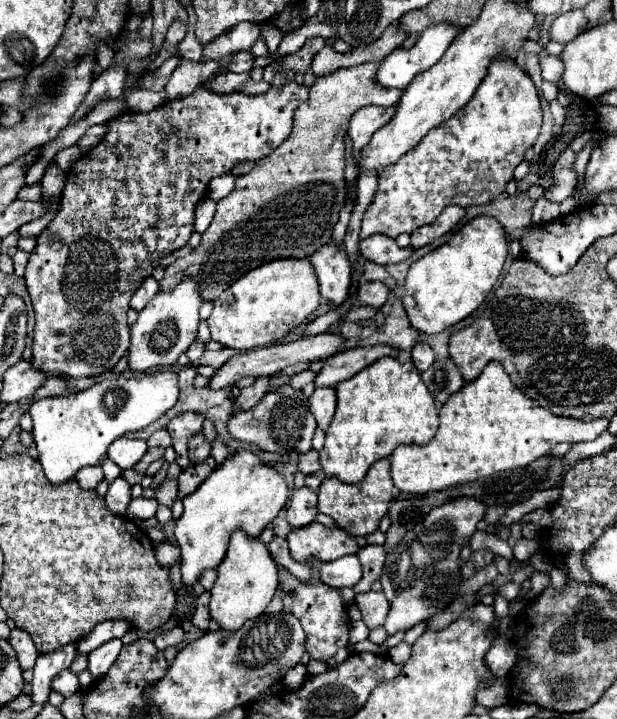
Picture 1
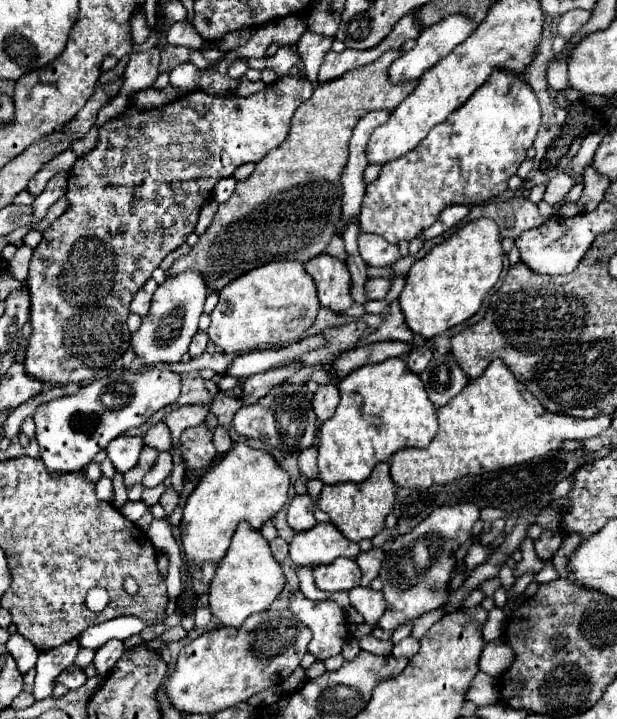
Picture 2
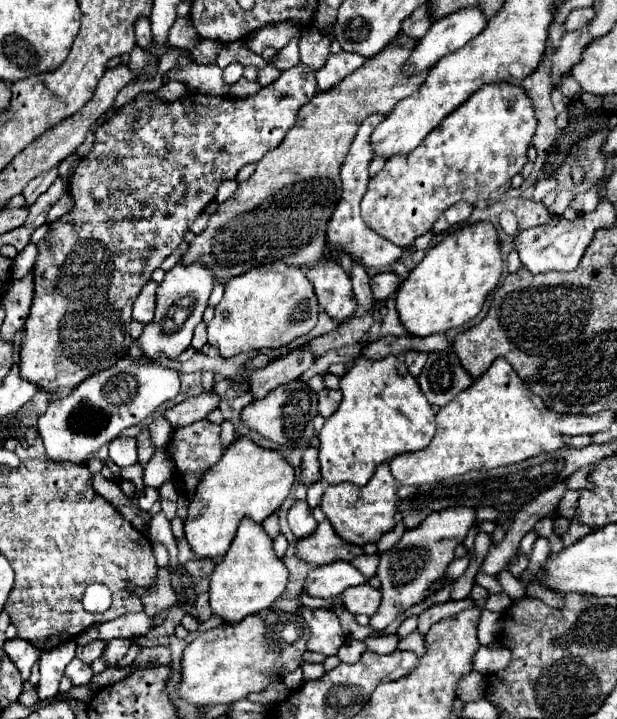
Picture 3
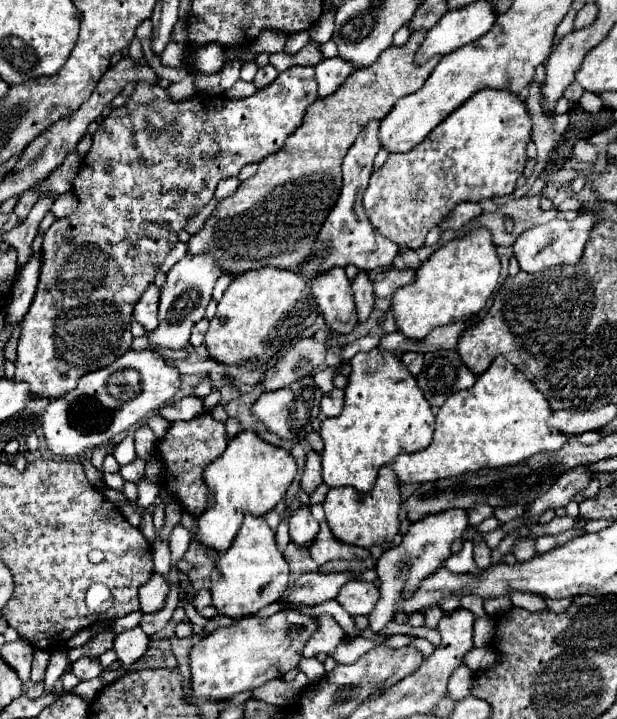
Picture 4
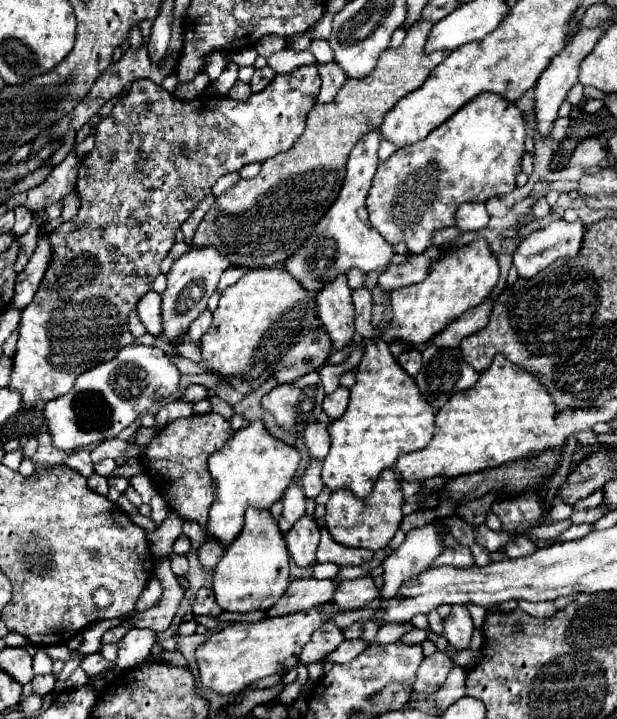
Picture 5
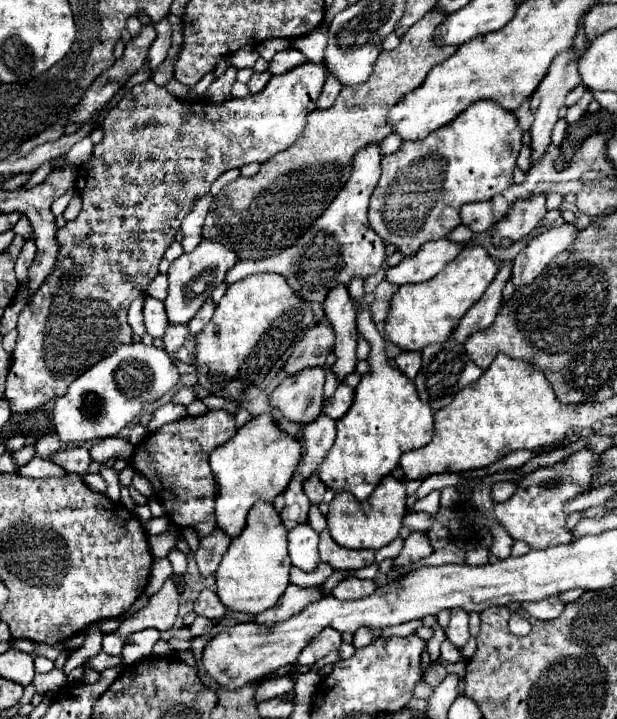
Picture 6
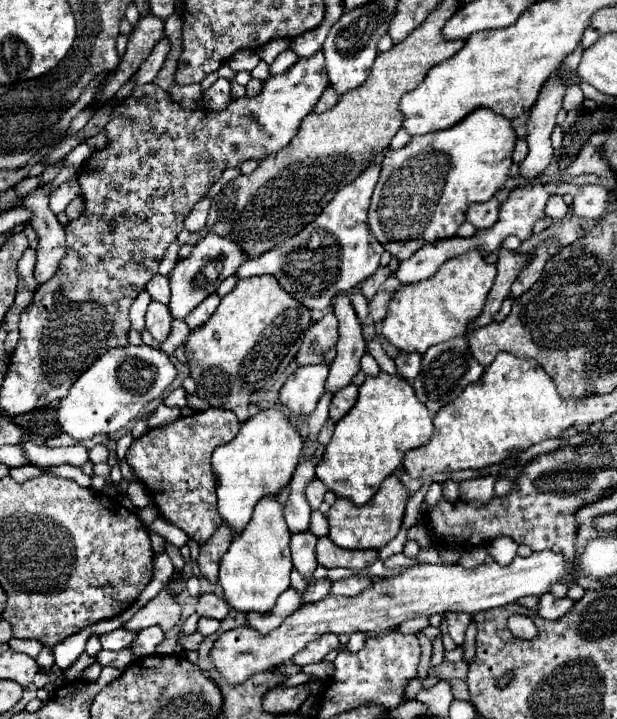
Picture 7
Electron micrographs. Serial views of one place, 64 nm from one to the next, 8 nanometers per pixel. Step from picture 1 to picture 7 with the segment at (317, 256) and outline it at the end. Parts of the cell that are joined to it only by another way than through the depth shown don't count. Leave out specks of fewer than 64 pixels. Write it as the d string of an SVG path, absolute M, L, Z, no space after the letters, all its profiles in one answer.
M338 292L332 298L332 312L338 318L338 344L336 358L330 364L330 374L326 380L328 392L338 392L348 386L360 370L360 358L364 354L362 324L354 312L354 306L346 292Z

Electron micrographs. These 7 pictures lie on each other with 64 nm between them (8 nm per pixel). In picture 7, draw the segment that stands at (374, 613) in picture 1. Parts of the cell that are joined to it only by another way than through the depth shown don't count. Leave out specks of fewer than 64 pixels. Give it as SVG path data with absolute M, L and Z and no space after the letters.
M352 576L352 578L346 578L346 580L334 582L332 584L332 594L336 594L336 596L358 596L364 590L368 590L370 586L372 586L372 580L370 578Z

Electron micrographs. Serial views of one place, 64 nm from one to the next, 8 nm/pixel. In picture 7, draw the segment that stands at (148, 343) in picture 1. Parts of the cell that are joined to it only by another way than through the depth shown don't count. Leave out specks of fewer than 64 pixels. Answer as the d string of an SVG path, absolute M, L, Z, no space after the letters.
M206 234L192 250L192 254L184 260L178 260L168 276L170 280L170 290L172 290L172 298L170 298L170 314L172 318L184 320L200 302L204 302L210 294L216 292L216 288L220 286L220 282L228 276L232 276L236 272L236 268L248 260L248 256L244 256L244 252L240 252L240 248L236 248L236 244L232 244L232 240L224 240L222 236L216 234Z

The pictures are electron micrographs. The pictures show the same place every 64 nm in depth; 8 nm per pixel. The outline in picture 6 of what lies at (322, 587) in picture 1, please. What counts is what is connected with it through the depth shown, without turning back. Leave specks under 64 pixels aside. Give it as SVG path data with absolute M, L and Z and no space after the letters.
M324 628L318 636L314 636L314 640L300 652L298 656L298 664L308 664L312 666L314 662L318 662L320 658L328 656L330 652L338 652L342 644L342 634L336 632L334 628Z

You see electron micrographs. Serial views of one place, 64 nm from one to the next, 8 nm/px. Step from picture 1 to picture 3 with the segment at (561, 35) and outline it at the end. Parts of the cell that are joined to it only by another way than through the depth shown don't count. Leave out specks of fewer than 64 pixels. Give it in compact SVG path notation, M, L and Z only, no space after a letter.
M592 8L572 10L572 12L568 14L568 18L564 20L564 30L566 30L566 32L574 32L574 30L586 26L586 24L592 20L592 16L594 16L594 10L592 10Z

